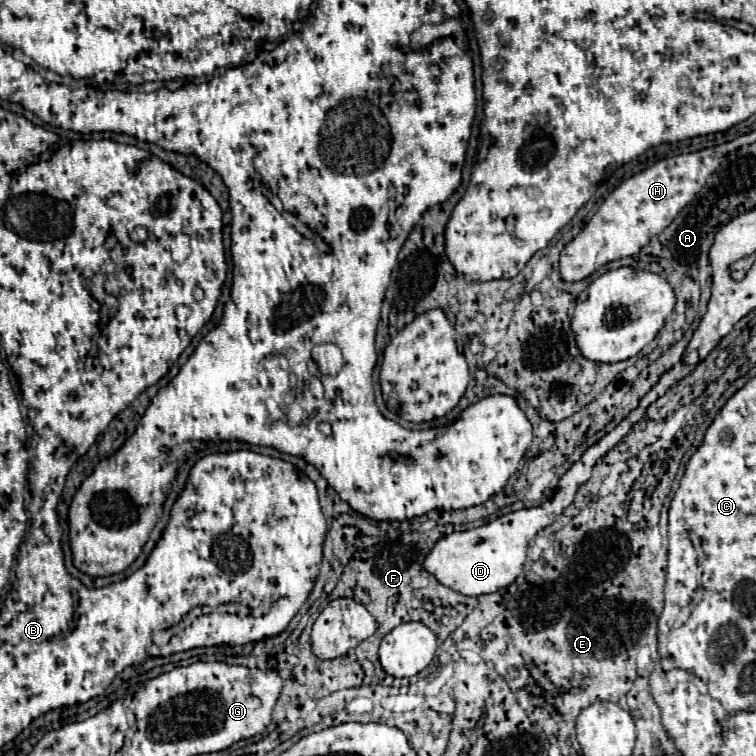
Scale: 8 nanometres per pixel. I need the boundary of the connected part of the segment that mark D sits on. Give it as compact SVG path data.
M679 363L675 365L673 369L669 369L667 373L661 375L661 379L657 381L657 385L639 401L639 407L635 411L631 411L611 433L607 433L603 439L599 439L595 445L591 445L583 457L559 479L561 483L561 495L553 497L551 501L539 505L539 507L529 507L529 509L519 509L519 511L513 511L513 513L507 513L507 515L501 515L497 517L495 521L491 523L485 523L477 529L469 529L469 531L459 531L459 533L451 533L451 535L445 535L443 539L437 541L437 545L433 547L433 551L427 555L423 567L437 577L439 583L463 593L463 595L469 595L469 597L479 597L479 595L485 595L485 593L495 593L507 585L511 585L517 575L521 573L521 567L525 563L525 553L527 553L527 543L537 535L537 531L541 531L543 527L549 527L555 517L573 503L573 497L577 493L577 489L589 481L591 477L591 469L593 465L607 453L611 451L627 433L629 429L645 415L647 407L659 399L673 383L681 381L687 373L691 371L691 367Z

